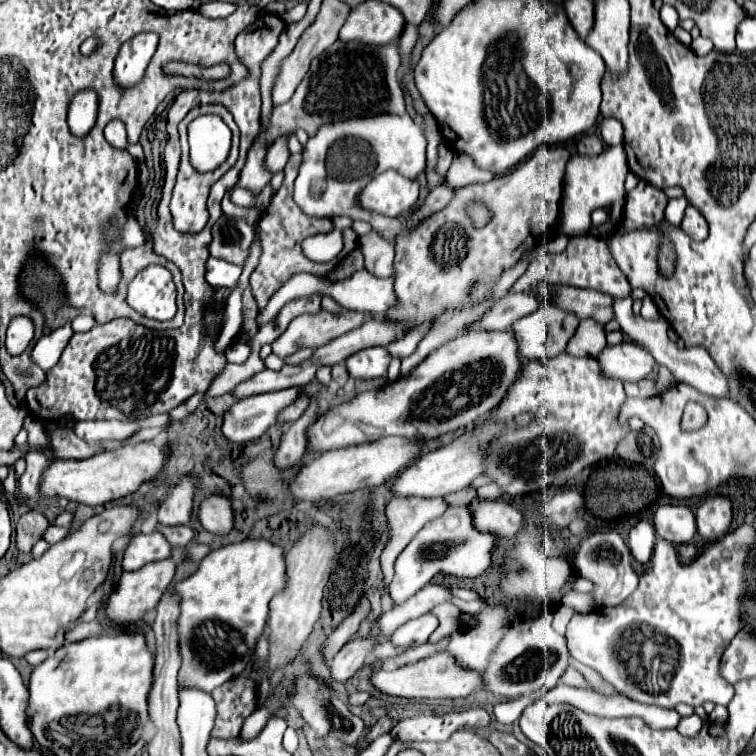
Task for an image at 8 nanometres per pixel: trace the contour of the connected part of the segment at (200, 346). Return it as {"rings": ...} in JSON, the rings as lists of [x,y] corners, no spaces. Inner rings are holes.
{"rings":[[[259,14],[259,18],[257,18],[257,22],[253,24],[253,26],[257,26],[255,30],[245,30],[245,32],[241,32],[239,36],[237,36],[237,56],[239,56],[239,60],[247,66],[247,70],[249,70],[249,74],[247,74],[247,78],[245,80],[241,80],[241,82],[237,82],[235,86],[231,86],[231,88],[227,88],[225,92],[205,92],[205,90],[183,90],[177,98],[175,98],[175,102],[173,102],[173,106],[171,106],[171,110],[169,110],[169,118],[167,118],[167,134],[169,134],[169,140],[167,140],[167,146],[165,146],[165,154],[163,154],[163,160],[165,160],[165,186],[163,186],[163,196],[161,196],[161,202],[159,202],[159,208],[157,208],[157,214],[159,214],[159,224],[157,224],[157,228],[155,228],[155,232],[151,234],[151,240],[153,240],[153,248],[155,248],[155,252],[159,252],[159,255],[165,256],[165,258],[169,258],[181,272],[183,272],[183,284],[185,284],[185,324],[181,326],[181,328],[177,328],[177,330],[163,330],[163,332],[155,332],[155,330],[147,330],[145,326],[141,326],[141,324],[135,324],[133,320],[129,320],[129,318],[117,318],[117,320],[113,320],[113,322],[107,322],[107,324],[97,324],[93,330],[89,330],[89,332],[85,332],[85,334],[75,334],[71,340],[69,340],[69,344],[67,344],[67,348],[63,350],[63,354],[61,354],[61,360],[57,362],[57,366],[53,366],[49,372],[47,372],[47,378],[45,378],[45,382],[41,382],[39,386],[33,386],[33,388],[29,388],[27,390],[27,406],[29,406],[29,410],[31,410],[31,414],[35,416],[35,418],[41,418],[41,420],[45,420],[45,422],[61,422],[61,418],[75,418],[75,420],[137,420],[137,418],[147,418],[147,416],[151,416],[151,414],[159,414],[159,412],[169,412],[171,408],[175,408],[175,406],[179,406],[179,404],[183,404],[187,398],[191,398],[193,394],[207,394],[207,390],[209,390],[209,386],[211,386],[211,382],[223,372],[223,368],[225,368],[225,364],[227,364],[227,358],[225,358],[225,350],[223,352],[217,352],[215,350],[215,344],[217,344],[217,340],[219,340],[219,336],[221,336],[221,328],[223,328],[223,322],[221,322],[221,326],[213,326],[211,330],[207,330],[205,328],[205,322],[203,322],[203,316],[205,316],[205,312],[211,308],[211,300],[213,300],[213,294],[215,294],[215,288],[213,286],[209,286],[207,284],[207,280],[205,280],[205,262],[207,262],[207,258],[209,258],[209,244],[211,244],[211,226],[215,224],[215,222],[220,218],[223,211],[221,208],[221,201],[225,198],[225,194],[233,188],[235,188],[235,184],[237,184],[237,180],[239,180],[239,172],[241,172],[241,164],[245,162],[245,158],[243,158],[243,154],[247,154],[247,150],[249,150],[249,146],[251,146],[251,142],[253,142],[253,138],[259,134],[259,114],[261,114],[261,96],[259,96],[259,64],[261,64],[261,60],[277,46],[277,42],[279,42],[279,36],[281,36],[281,32],[285,30],[285,22],[277,16],[277,14]],[[207,102],[217,102],[217,104],[223,104],[223,106],[227,106],[227,110],[233,114],[233,118],[235,118],[235,122],[237,122],[237,126],[239,126],[239,130],[241,130],[241,150],[239,150],[239,157],[235,165],[230,168],[225,175],[221,176],[221,180],[217,180],[215,184],[213,184],[213,190],[211,190],[211,194],[209,194],[209,222],[207,222],[205,226],[205,230],[203,232],[197,232],[197,234],[181,234],[181,232],[177,232],[175,228],[173,228],[173,216],[171,216],[171,210],[169,210],[169,202],[171,202],[171,194],[173,194],[173,186],[175,186],[175,174],[177,174],[177,170],[179,170],[179,160],[181,160],[181,148],[179,148],[179,134],[177,134],[177,124],[181,122],[181,118],[185,118],[187,116],[187,112],[191,110],[191,108],[195,108],[195,106],[199,106],[199,104],[207,104]]]}

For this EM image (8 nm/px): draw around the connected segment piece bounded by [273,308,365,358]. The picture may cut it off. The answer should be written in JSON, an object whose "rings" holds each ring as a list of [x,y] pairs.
{"rings":[[[321,310],[317,314],[303,314],[297,316],[289,328],[273,342],[273,352],[279,358],[285,358],[297,348],[319,348],[329,344],[331,340],[359,328],[365,322],[363,312],[355,310],[339,310],[339,312],[327,312]]]}

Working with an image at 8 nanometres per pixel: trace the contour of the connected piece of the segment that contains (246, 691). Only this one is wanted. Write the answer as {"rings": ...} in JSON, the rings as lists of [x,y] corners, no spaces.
{"rings":[[[237,676],[211,692],[213,700],[219,706],[215,728],[211,736],[231,738],[241,732],[241,726],[247,716],[259,708],[257,684],[251,678]]]}

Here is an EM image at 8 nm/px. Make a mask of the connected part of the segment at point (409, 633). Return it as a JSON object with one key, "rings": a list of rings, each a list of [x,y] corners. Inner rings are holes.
{"rings":[[[423,614],[411,622],[405,622],[395,630],[391,642],[395,646],[417,646],[429,640],[433,630],[439,626],[439,620],[433,614]]]}

